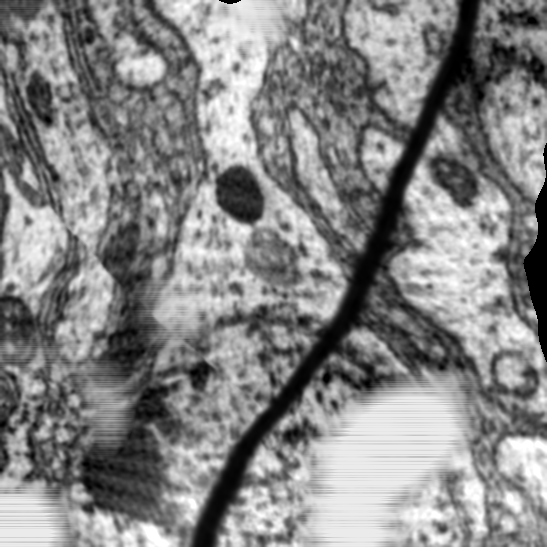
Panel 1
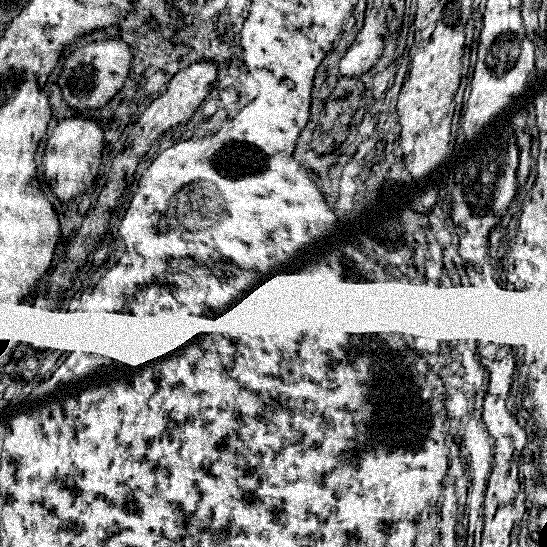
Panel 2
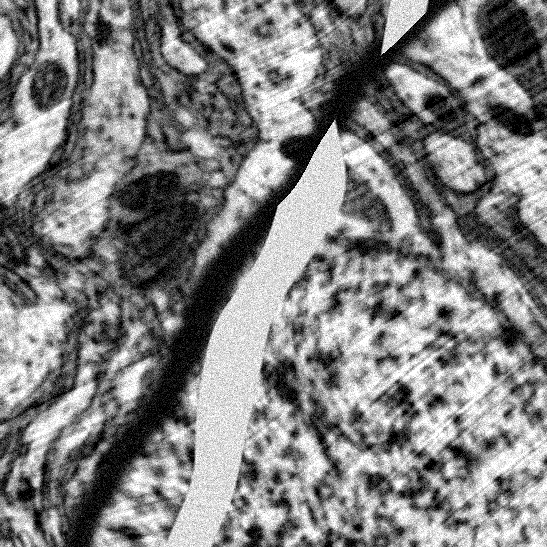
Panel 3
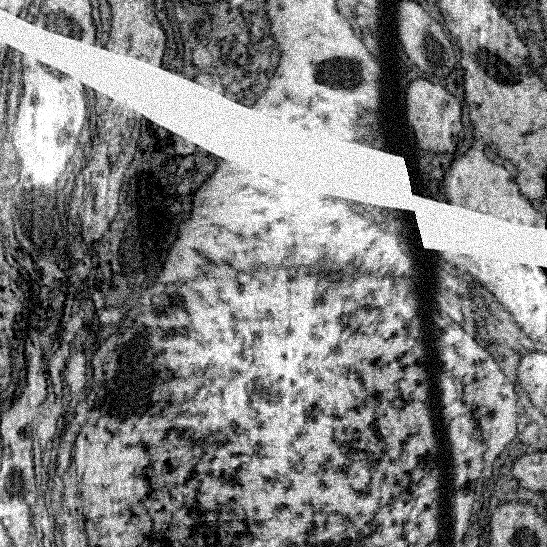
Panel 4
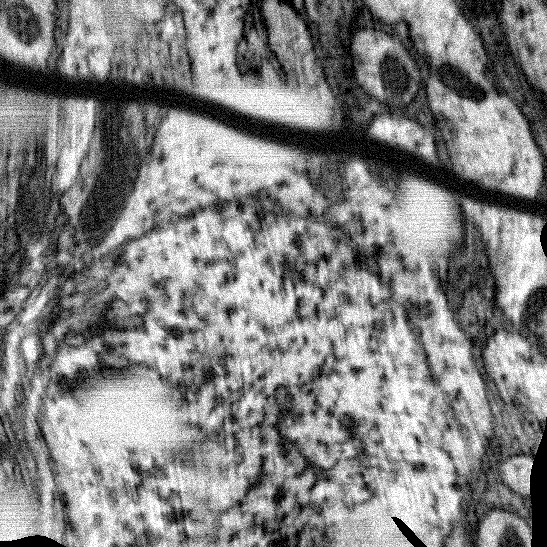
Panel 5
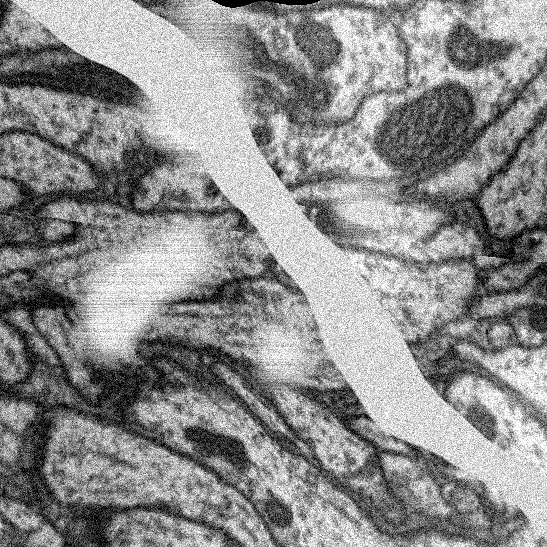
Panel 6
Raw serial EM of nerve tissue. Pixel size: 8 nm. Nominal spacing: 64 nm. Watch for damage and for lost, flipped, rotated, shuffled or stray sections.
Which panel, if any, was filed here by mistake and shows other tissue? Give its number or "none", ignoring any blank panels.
6

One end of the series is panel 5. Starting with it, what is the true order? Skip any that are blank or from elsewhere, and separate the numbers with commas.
5, 4, 3, 2, 1

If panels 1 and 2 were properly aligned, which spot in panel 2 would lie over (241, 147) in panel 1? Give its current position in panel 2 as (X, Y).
(251, 127)

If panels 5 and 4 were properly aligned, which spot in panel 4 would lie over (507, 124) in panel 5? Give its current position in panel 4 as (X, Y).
(531, 99)

